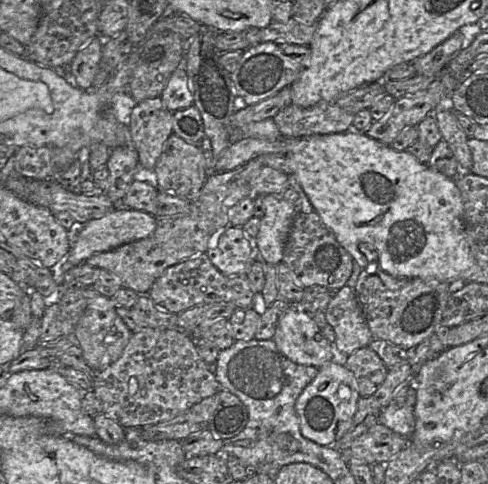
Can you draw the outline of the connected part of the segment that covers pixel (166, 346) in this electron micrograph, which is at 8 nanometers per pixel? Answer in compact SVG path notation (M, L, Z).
M144 328L133 331L117 361L94 372L91 389L102 406L102 414L124 428L144 427L167 421L220 390L215 375L196 352L192 336L180 330Z

